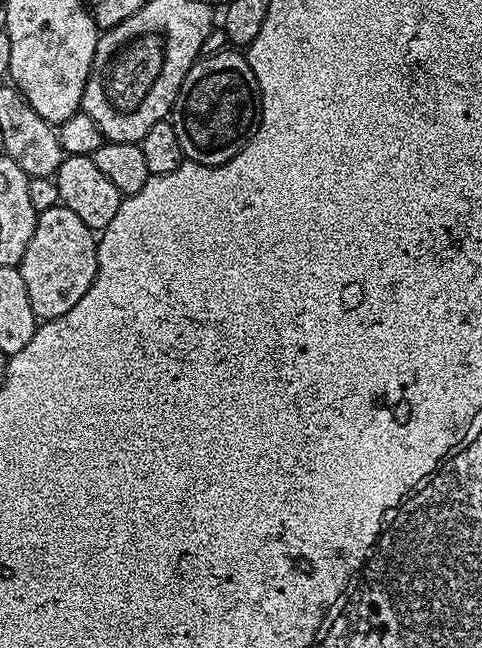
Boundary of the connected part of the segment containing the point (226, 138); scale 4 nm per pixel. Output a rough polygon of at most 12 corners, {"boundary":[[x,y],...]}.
{"boundary":[[247,55],[201,56],[170,119],[185,157],[224,164],[260,118]]}

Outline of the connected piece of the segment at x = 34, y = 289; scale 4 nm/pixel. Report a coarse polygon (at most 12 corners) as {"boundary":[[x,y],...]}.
{"boundary":[[74,210],[37,215],[18,265],[37,321],[90,290],[97,243]]}

